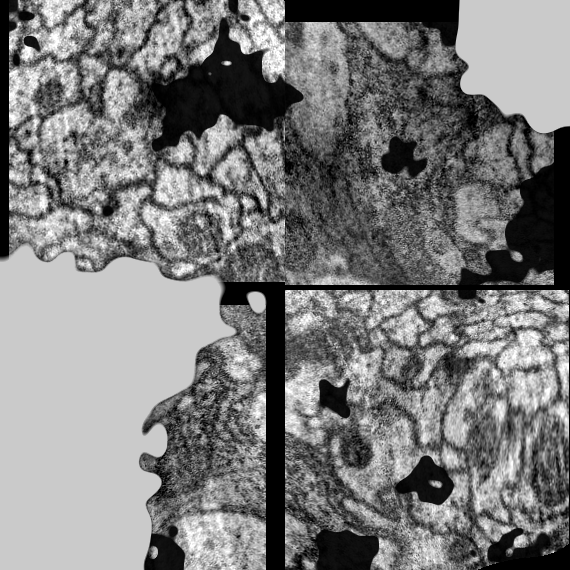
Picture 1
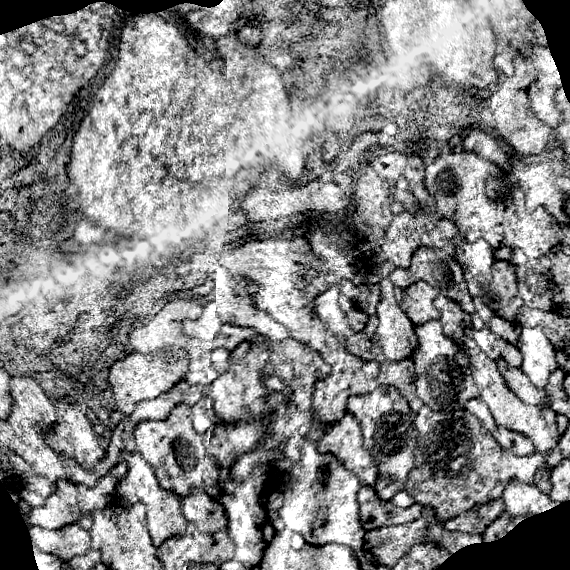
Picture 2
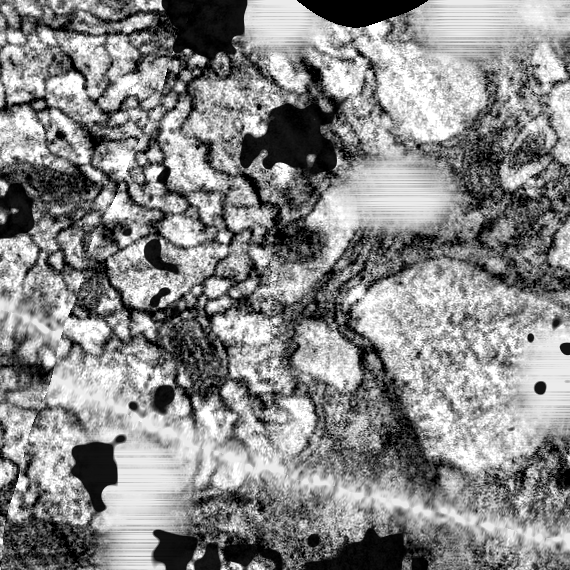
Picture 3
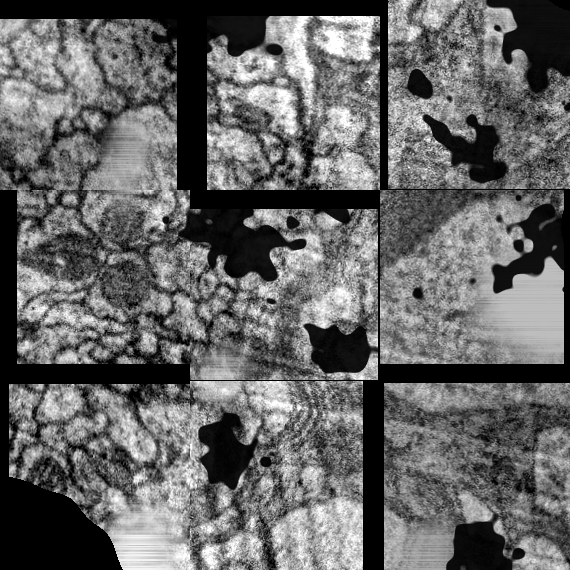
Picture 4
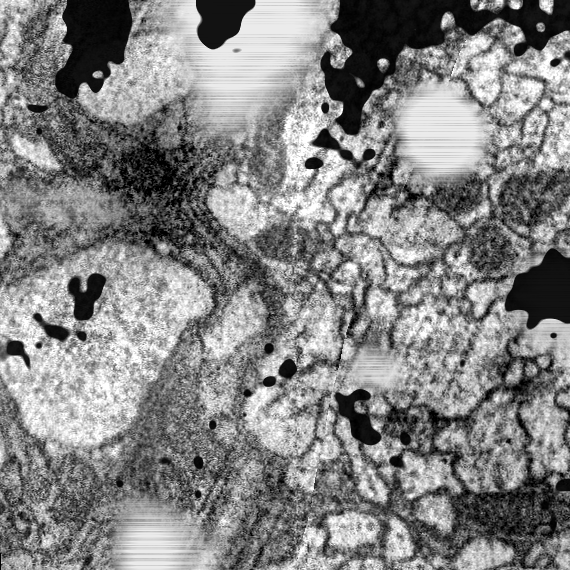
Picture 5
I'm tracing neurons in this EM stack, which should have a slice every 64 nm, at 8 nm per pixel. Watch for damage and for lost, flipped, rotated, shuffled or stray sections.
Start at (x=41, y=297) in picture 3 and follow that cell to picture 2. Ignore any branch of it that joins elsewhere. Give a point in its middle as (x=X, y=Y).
(x=374, y=514)

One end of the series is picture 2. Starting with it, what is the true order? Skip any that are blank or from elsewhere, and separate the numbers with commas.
2, 1, 4, 5, 3

